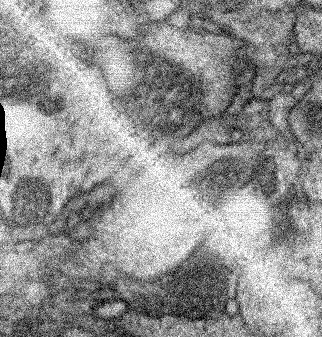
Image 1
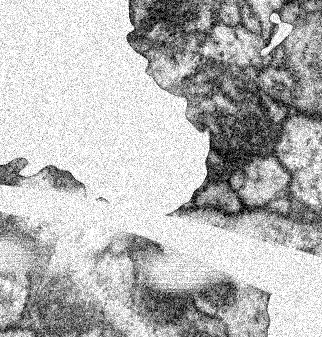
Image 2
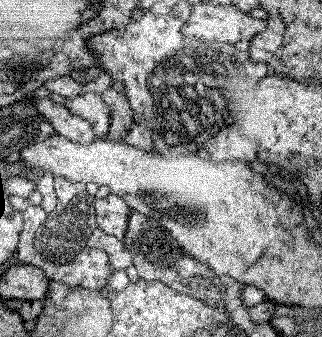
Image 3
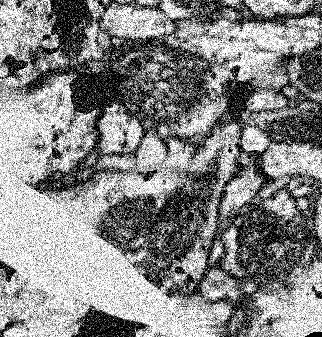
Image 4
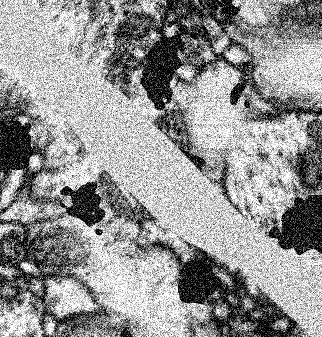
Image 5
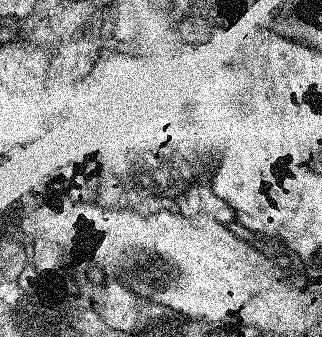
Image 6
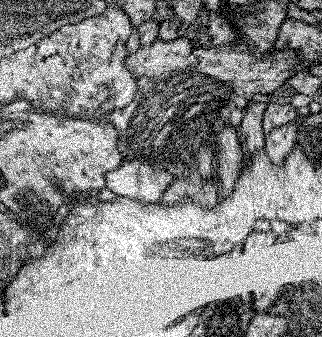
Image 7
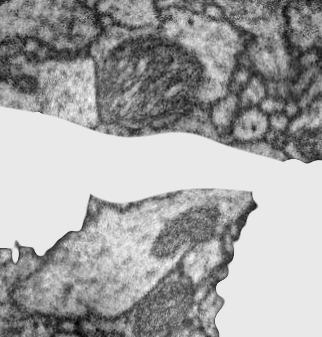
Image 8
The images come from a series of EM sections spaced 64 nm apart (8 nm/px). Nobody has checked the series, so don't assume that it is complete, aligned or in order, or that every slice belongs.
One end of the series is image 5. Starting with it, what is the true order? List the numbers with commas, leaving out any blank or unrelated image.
5, 1, 8, 6, 3, 7, 2, 4

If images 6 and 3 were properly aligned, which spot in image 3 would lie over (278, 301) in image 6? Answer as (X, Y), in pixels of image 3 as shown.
(293, 261)

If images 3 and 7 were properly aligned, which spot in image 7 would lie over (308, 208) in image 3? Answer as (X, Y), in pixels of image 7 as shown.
(61, 216)

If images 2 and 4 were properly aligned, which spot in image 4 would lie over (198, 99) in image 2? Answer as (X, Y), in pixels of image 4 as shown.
(163, 66)

